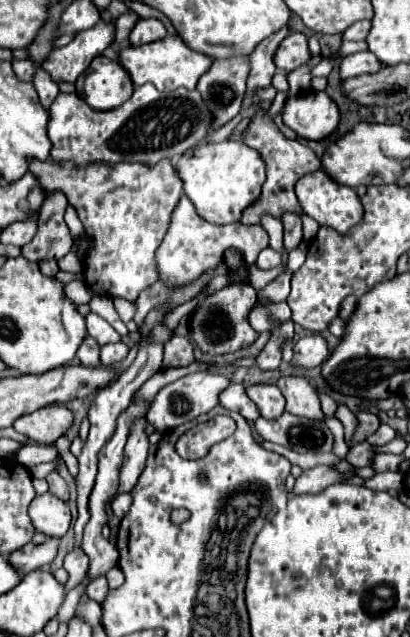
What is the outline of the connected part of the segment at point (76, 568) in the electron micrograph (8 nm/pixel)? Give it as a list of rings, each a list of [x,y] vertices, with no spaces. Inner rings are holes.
[[[71,550],[67,556],[65,556],[65,564],[63,568],[67,570],[69,578],[67,578],[67,584],[65,584],[65,592],[77,588],[83,580],[85,580],[85,572],[87,572],[87,556],[83,554],[83,550]]]

